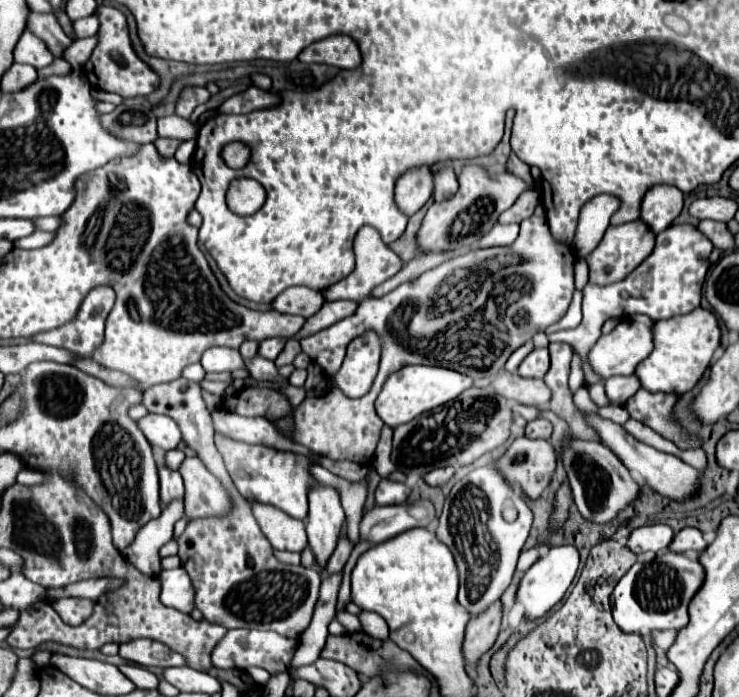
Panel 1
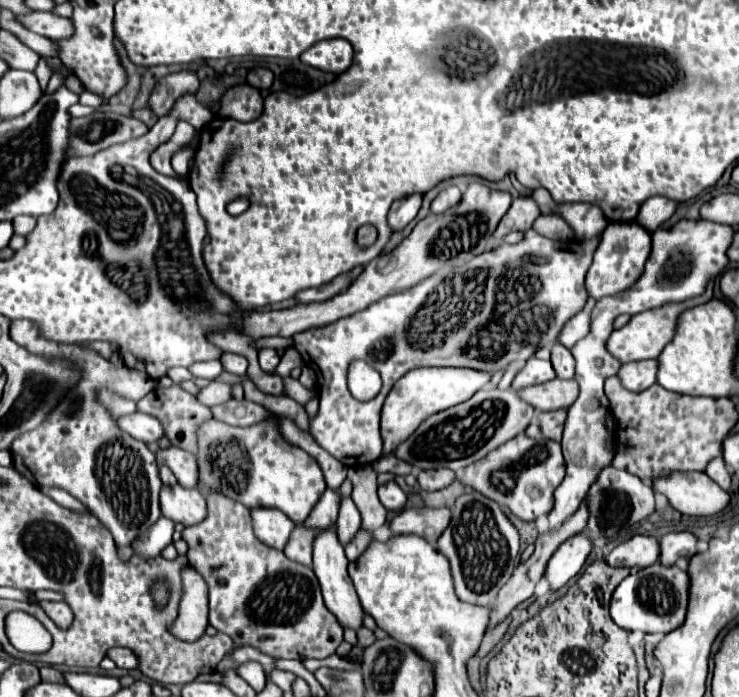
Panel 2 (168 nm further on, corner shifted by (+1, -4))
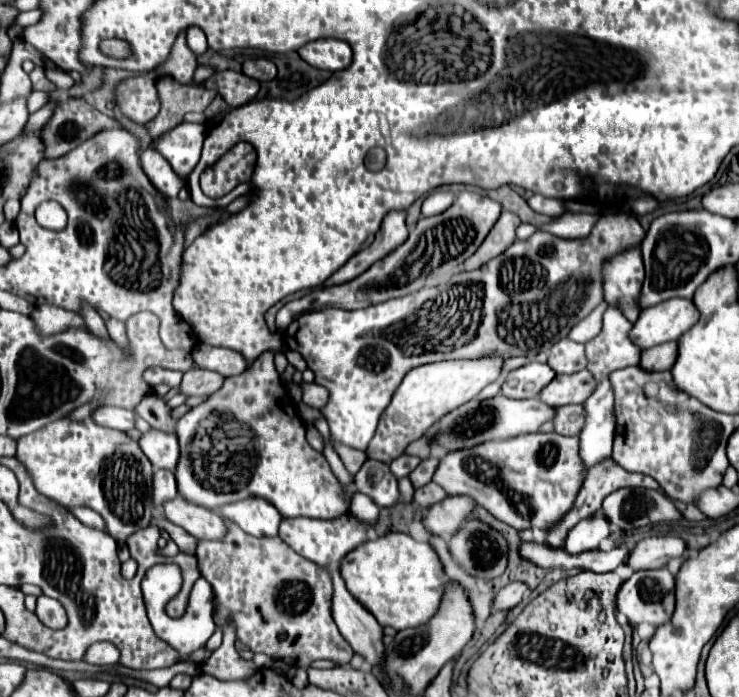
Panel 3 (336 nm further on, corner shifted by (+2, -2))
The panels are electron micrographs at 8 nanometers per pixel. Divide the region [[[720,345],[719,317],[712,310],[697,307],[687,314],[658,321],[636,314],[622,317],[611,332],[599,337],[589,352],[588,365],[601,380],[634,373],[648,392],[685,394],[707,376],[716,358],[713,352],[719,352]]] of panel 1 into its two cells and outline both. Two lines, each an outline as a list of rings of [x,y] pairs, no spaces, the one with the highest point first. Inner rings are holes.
[[[697,307],[694,311],[691,311],[687,314],[682,314],[679,316],[674,316],[674,318],[668,318],[664,320],[658,320],[655,321],[654,328],[652,328],[652,335],[654,340],[654,349],[652,349],[651,354],[649,356],[645,357],[645,360],[640,362],[637,365],[637,368],[634,372],[636,376],[639,378],[639,381],[641,383],[641,386],[643,388],[646,388],[648,392],[668,392],[668,393],[679,393],[679,394],[685,394],[685,392],[689,392],[690,390],[693,390],[695,386],[699,384],[699,382],[707,376],[707,371],[710,369],[713,361],[715,361],[716,354],[713,356],[713,352],[717,350],[719,352],[720,345],[721,345],[721,327],[719,324],[719,317],[714,313],[712,310],[706,310],[705,308]]]
[[[636,314],[622,317],[617,326],[608,334],[599,337],[597,343],[591,348],[588,356],[588,365],[592,367],[601,380],[607,380],[610,376],[630,376],[635,372],[637,365],[645,360],[654,349],[652,328],[655,321],[651,317]]]

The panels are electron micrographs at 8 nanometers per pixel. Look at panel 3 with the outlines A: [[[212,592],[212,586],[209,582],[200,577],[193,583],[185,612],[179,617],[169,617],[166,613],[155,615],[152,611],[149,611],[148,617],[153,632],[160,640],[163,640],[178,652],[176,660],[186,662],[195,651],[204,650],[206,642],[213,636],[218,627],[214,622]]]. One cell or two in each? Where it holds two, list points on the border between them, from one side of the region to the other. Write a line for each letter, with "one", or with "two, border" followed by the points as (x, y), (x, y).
A: one

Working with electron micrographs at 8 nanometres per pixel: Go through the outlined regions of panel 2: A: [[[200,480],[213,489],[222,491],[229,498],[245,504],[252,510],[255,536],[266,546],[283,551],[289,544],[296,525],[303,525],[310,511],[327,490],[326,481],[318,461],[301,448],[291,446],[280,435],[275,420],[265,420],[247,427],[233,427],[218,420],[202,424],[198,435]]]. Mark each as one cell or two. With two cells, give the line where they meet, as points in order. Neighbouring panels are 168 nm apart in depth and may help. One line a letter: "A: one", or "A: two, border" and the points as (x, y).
A: two, border (253, 508), (260, 506), (275, 507), (295, 525)

